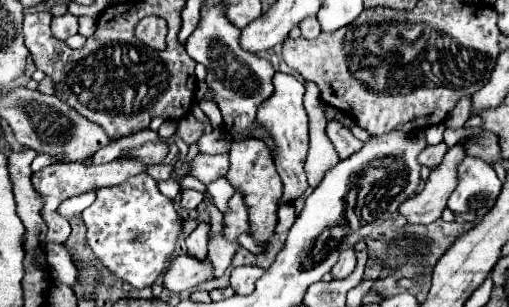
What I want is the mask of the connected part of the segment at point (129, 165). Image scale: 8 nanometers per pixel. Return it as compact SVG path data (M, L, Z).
M126 157L126 159L116 159L112 163L106 163L106 165L90 165L90 167L84 167L82 163L72 163L72 165L56 163L56 165L44 167L42 171L34 173L32 175L34 189L44 197L44 203L46 203L44 209L42 209L42 217L46 221L46 225L48 225L48 241L66 243L66 239L70 237L70 223L68 221L56 221L56 209L64 199L80 195L80 193L86 193L86 191L94 191L94 189L100 189L100 187L110 187L110 185L124 183L128 177L144 173L146 167L148 165L142 159Z

